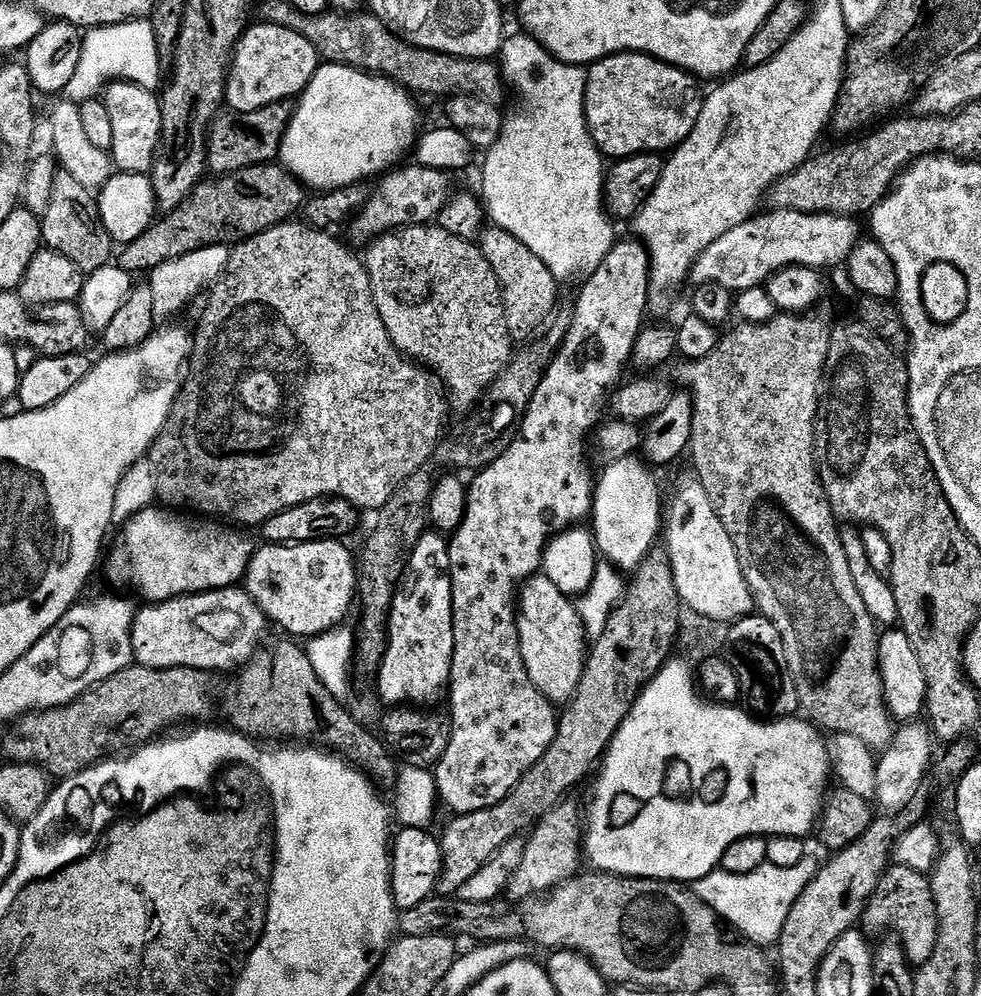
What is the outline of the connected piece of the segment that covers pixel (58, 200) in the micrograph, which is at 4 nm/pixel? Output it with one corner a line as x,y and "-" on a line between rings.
57,171
43,208
40,234
45,245
69,256
85,274
109,263
108,255
111,254
112,248
114,252
114,244
100,217
97,197
88,192
86,186
79,184
75,178
70,178
68,172

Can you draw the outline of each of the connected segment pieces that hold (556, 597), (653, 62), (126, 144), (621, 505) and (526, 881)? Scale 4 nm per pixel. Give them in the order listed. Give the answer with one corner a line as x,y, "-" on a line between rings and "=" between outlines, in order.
535,574
519,589
516,625
522,662
530,674
530,682
534,682
534,686
538,686
541,694
553,705
567,704
578,690
590,651
590,637
584,631
584,619
580,617
573,597
562,594
548,576
=
617,52
614,56
597,60
587,69
586,75
588,85
584,91
584,117
592,141
605,157
627,158
667,153
681,144
698,122
702,91
696,85
699,84
697,77
685,72
683,68
657,60
655,56
645,56
642,52
=
117,79
103,89
102,99
106,110
110,110
110,130
112,131
110,155
113,165
121,172
151,173
152,163
155,162
156,153
161,146
161,97
151,88
=
629,458
615,468
612,466
605,467
603,469
604,477
599,477
598,480
598,496
605,500
606,503
612,504
612,508
604,508
600,512
600,516
604,520
620,520
620,524
624,528
620,528
616,532
616,528
612,524
604,524
600,528
601,536
598,536
599,551
602,553
605,561
611,562
617,569
625,570
624,568
631,569
633,566
640,563
645,556
648,555
650,549
653,547
652,539
657,539
658,533
661,531
662,524
658,519
658,512
656,516
656,484
652,481
652,476
649,465
641,462
639,459
=
570,799
560,801
531,829
531,836
525,841
522,862
512,875
506,890
507,895
514,896
513,899
521,900
527,899
529,895
543,895
579,871
583,849
582,810

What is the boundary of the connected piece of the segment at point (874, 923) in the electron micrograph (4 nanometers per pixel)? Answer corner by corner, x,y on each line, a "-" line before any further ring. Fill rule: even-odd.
892,866
880,877
874,894
869,896
862,913
862,924
874,931
893,928
895,935
902,941
909,957
917,965
926,963
934,948
935,933
930,931
936,926
936,907
932,897
929,877
914,869
-
926,927
929,932
926,932

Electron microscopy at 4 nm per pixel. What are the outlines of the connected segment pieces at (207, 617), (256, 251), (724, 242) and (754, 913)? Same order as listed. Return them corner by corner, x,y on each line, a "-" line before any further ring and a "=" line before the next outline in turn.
243,587
214,588
211,592
193,592
171,600
148,602
132,617
132,654
135,663
147,668
200,668
213,674
246,664
262,642
260,627
266,624
262,609
=
307,222
296,223
275,224
273,228
267,228
265,232
260,232
256,236
241,239
235,245
237,248
231,249
228,264
219,279
213,283
217,284
213,286
212,293
208,296
208,305
204,308
208,318
214,318
222,312
222,304
228,308
236,306
236,316
240,316
240,322
242,322
240,326
244,326
240,328
242,332
240,342
246,348
242,350
252,348
250,354
254,354
252,356
254,360
246,358
246,366
248,366
246,374
250,376
244,376
244,378
234,376
234,366
222,366
222,340
194,340
194,349
190,357
190,371
204,372
204,388
200,388
200,396
204,396
204,400
200,400
200,408
196,408
194,414
204,414
206,428
216,428
206,452
210,452
208,456
218,460
218,466
214,464
212,471
202,472
201,475
208,475
208,480
216,480
216,488
224,488
224,492
204,492
204,496
196,496
196,500
200,500
200,514
207,514
212,518
223,518
237,525
260,526
271,516
283,513
297,505
307,505
308,500
316,500
319,496
349,500
353,508
357,510
363,510
363,508
378,510
386,502
390,502
396,489
405,480
417,475
423,469
420,467
427,460
429,463
433,459
436,446
445,435
444,404
440,401
441,389
431,371
425,370
419,363
405,358
393,349
392,339
388,337
386,326
376,309
372,287
368,281
368,269
364,267
361,257
355,256
346,245
339,244
331,236
331,231
313,227
=
768,210
765,216
757,215
744,224
734,226
734,230
726,230
722,238
718,238
696,259
690,273
696,284
717,284
726,286
733,294
739,294
759,288
783,268
814,268
825,270
835,264
843,265
854,250
856,241
861,239
862,232
855,219
850,216
834,216
831,212
782,212
=
806,858
798,866
780,867
767,863
742,875
730,874
719,868
702,879
693,881
692,890
743,939
748,939
761,948
767,948
779,941
782,926
785,925
793,903
815,875
817,867
817,861

